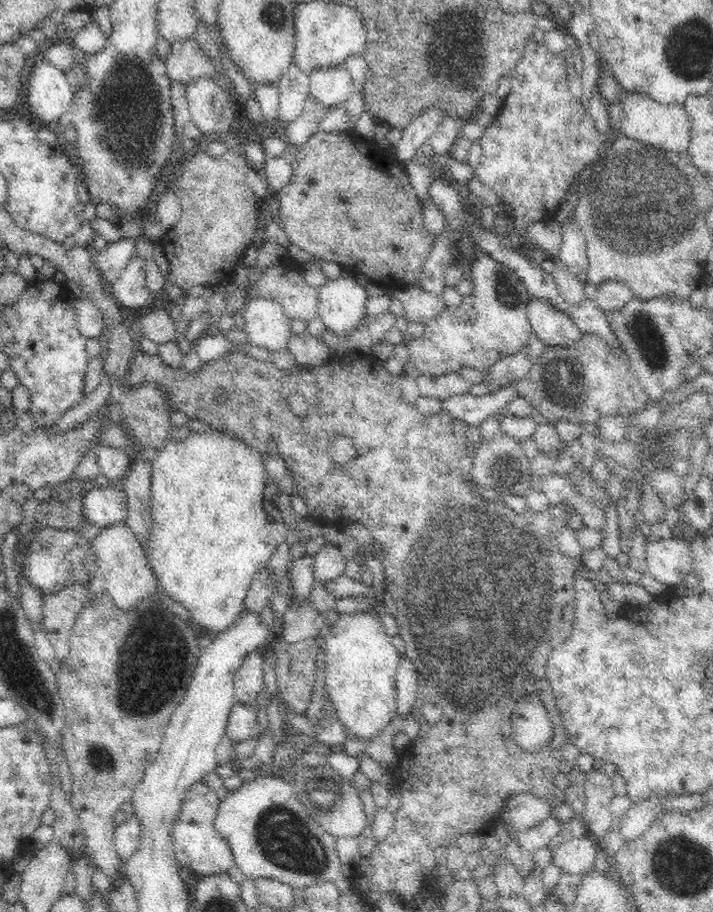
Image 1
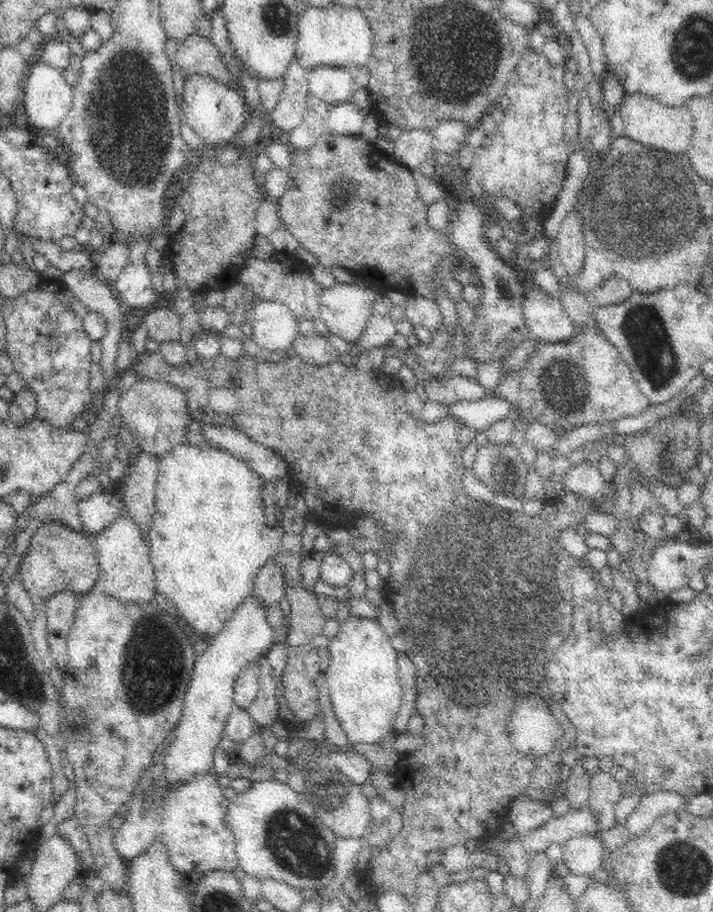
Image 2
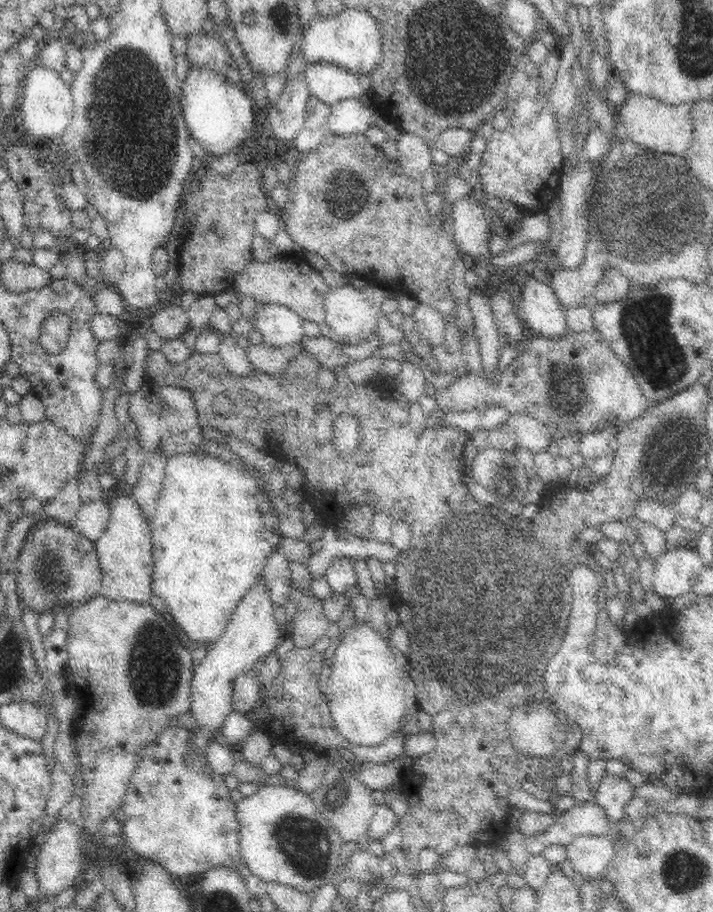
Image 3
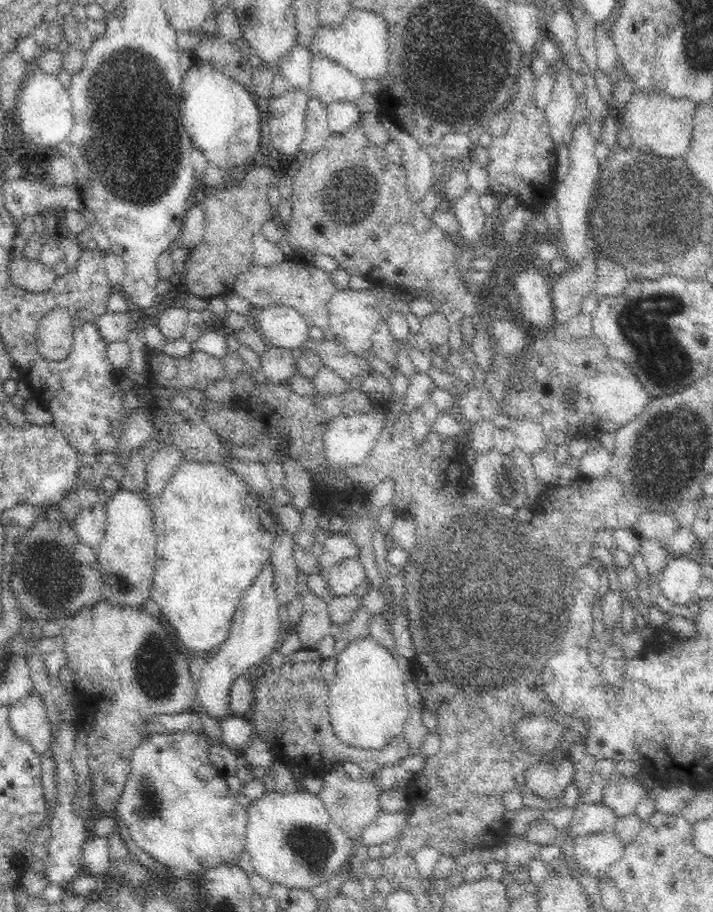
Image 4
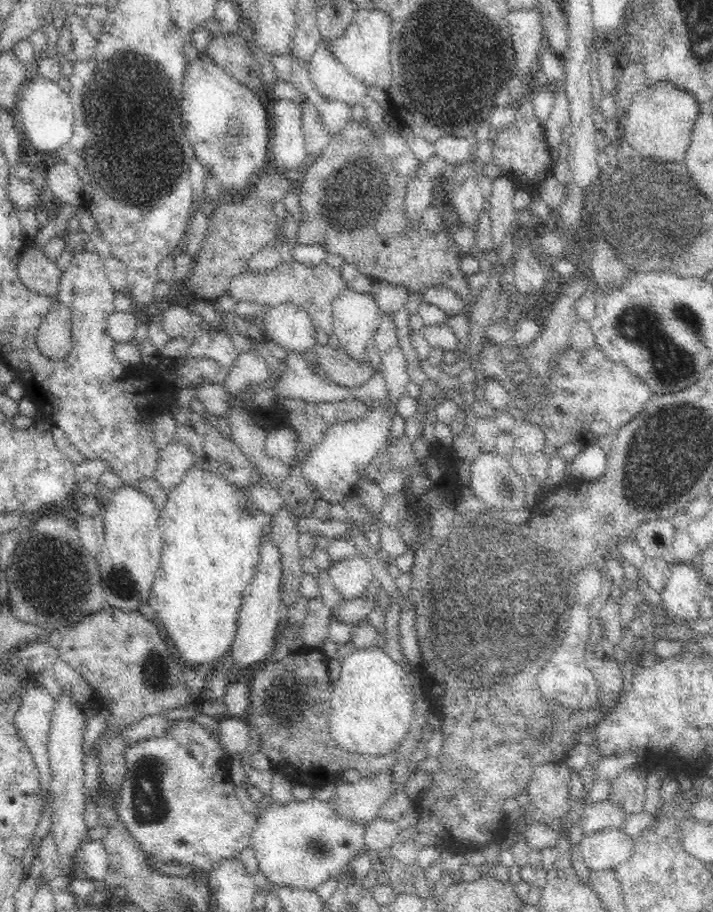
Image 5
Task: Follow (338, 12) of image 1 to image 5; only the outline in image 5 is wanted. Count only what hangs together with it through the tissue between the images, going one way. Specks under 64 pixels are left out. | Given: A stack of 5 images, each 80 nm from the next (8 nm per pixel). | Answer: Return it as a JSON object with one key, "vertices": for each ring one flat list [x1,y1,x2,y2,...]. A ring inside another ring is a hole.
{"vertices":[[358,9,347,31,329,43,336,58,346,70,366,88,380,88,388,92,392,86,391,69,391,16,386,11]]}

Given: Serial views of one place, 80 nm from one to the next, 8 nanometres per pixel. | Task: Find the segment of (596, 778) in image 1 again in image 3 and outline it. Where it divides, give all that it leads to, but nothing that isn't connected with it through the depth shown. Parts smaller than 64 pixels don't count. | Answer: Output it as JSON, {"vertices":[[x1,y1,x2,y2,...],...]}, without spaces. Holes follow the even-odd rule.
{"vertices":[[608,774,603,778,598,794,592,802,608,812,610,823,616,823,625,818,625,807,636,797,635,788,626,776]]}

